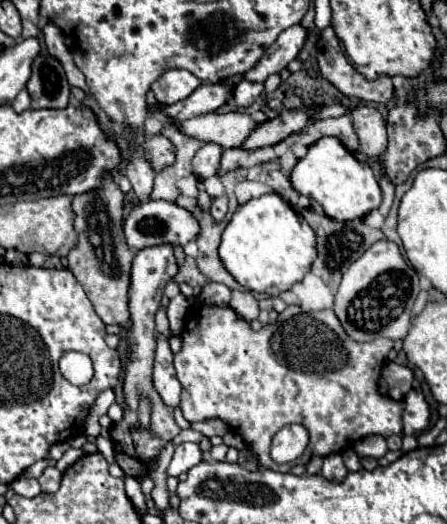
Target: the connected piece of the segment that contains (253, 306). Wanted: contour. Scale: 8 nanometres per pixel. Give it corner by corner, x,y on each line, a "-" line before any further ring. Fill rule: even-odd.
231,291
231,303
233,311
243,317
245,321
253,321
257,319
259,315
259,309
257,309
257,299
253,293
249,291

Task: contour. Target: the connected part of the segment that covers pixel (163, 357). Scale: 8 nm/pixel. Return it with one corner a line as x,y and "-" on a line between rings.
165,335
157,337
157,351
155,351
155,365
153,365
153,385
165,405
177,407
181,383
175,377
173,367
173,353
169,349
169,339

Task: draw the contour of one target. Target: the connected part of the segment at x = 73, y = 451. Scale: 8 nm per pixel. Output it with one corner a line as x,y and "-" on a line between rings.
69,448
62,458
56,462
56,468
61,472
64,473
67,467
70,467
79,459
81,456
84,455
84,450
82,448

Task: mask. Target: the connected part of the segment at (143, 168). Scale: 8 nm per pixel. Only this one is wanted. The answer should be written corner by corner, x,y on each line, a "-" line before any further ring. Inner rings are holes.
139,151
139,153
135,155
135,159
129,161
127,167
125,167
125,175
127,175
127,179
131,181
133,191
135,191
137,199
139,199
139,203
143,203
145,199
149,199
151,189
153,189
153,177
155,177
151,165
149,165
147,161
143,161
141,155
143,155
143,153

